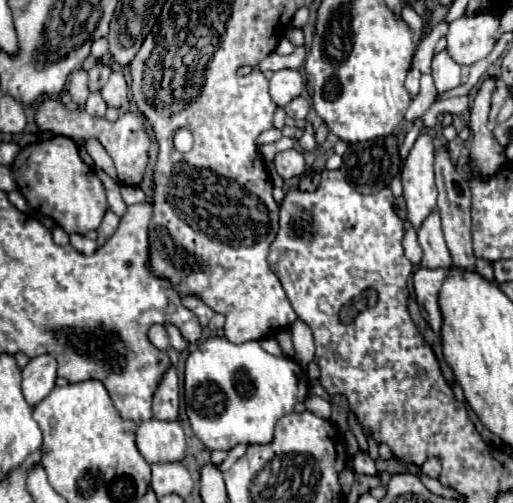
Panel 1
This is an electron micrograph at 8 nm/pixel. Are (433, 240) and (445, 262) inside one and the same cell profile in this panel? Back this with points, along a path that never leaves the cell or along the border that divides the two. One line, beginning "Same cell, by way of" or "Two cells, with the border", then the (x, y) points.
Same cell, by way of (442, 251)

